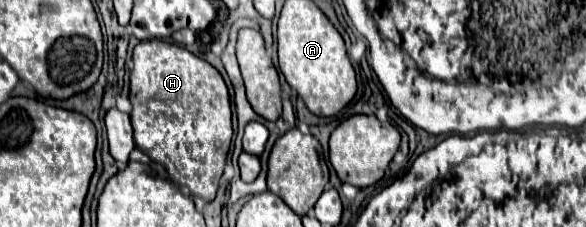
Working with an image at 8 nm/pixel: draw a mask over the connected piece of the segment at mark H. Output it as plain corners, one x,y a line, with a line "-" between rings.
159,39
139,43
133,49
133,63
135,67
129,77
131,83
129,99
133,105
131,123
135,129
137,149
141,149
149,159
161,163
175,183
189,187
191,195
199,195
205,201
213,201
233,139
231,99
221,73
207,61
189,53
187,49

